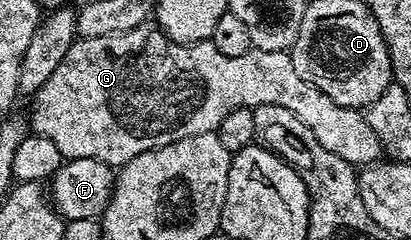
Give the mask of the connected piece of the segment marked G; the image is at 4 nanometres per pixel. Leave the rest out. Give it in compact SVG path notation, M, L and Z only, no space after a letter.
M146 22L127 30L123 34L111 34L103 38L76 39L63 62L43 82L43 86L32 97L33 109L27 124L36 135L51 138L59 146L62 157L95 158L110 166L131 162L135 154L179 142L179 138L191 138L195 134L217 132L223 118L234 108L255 109L264 104L287 106L323 142L331 154L339 154L348 164L372 166L382 159L383 149L375 130L367 122L365 112L339 106L323 90L311 82L299 78L293 58L289 52L258 52L239 54L239 58L227 58L215 50L212 39L194 44L176 44L166 32Z

